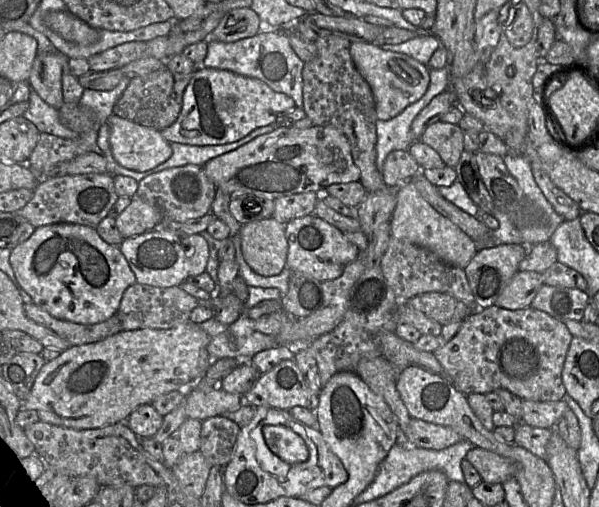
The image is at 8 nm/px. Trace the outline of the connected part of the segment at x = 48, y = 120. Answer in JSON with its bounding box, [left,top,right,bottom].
[23,88,79,139]

